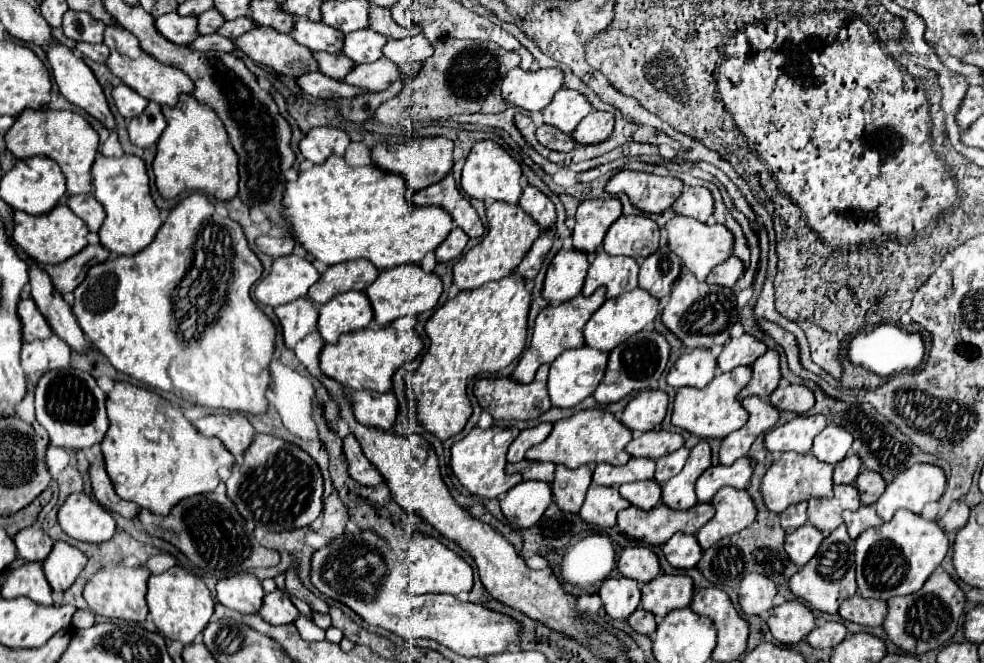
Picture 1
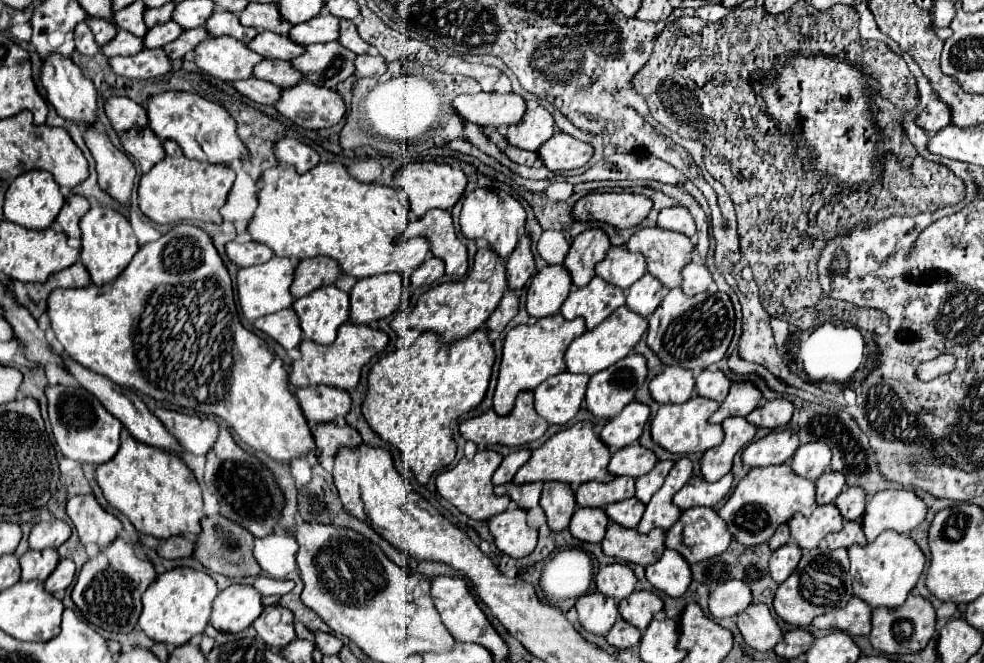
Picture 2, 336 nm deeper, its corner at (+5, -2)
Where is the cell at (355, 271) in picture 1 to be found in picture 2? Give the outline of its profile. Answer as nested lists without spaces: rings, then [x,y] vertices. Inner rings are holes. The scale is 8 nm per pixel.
[[[315,256],[301,260],[295,268],[295,282],[291,286],[293,298],[303,298],[321,286],[335,284],[335,280],[343,274],[339,264],[327,256]]]

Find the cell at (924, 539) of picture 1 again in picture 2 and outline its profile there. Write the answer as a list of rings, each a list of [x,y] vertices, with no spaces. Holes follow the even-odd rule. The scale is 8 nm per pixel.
[[[887,530],[879,534],[879,538],[875,538],[871,544],[851,546],[849,560],[851,560],[851,576],[853,576],[853,594],[869,602],[871,608],[901,606],[925,568],[925,554],[917,546],[917,542],[911,540],[911,536],[899,534],[895,530]]]

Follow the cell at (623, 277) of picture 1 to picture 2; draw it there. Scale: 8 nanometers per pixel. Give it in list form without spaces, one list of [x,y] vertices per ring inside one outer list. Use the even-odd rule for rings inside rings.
[[[595,276],[587,286],[571,292],[561,306],[561,314],[567,320],[577,316],[585,318],[587,330],[599,326],[615,308],[625,304],[625,290],[609,284],[601,276]]]

